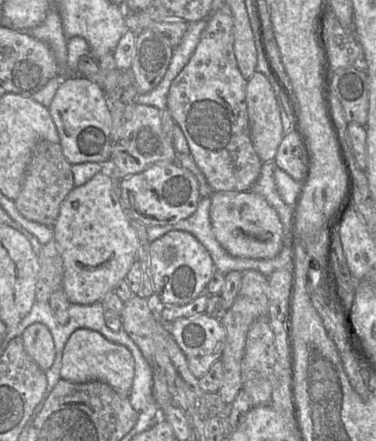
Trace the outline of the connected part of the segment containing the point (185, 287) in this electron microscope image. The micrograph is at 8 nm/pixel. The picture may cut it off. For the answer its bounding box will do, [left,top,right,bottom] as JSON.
[149,230,216,305]

